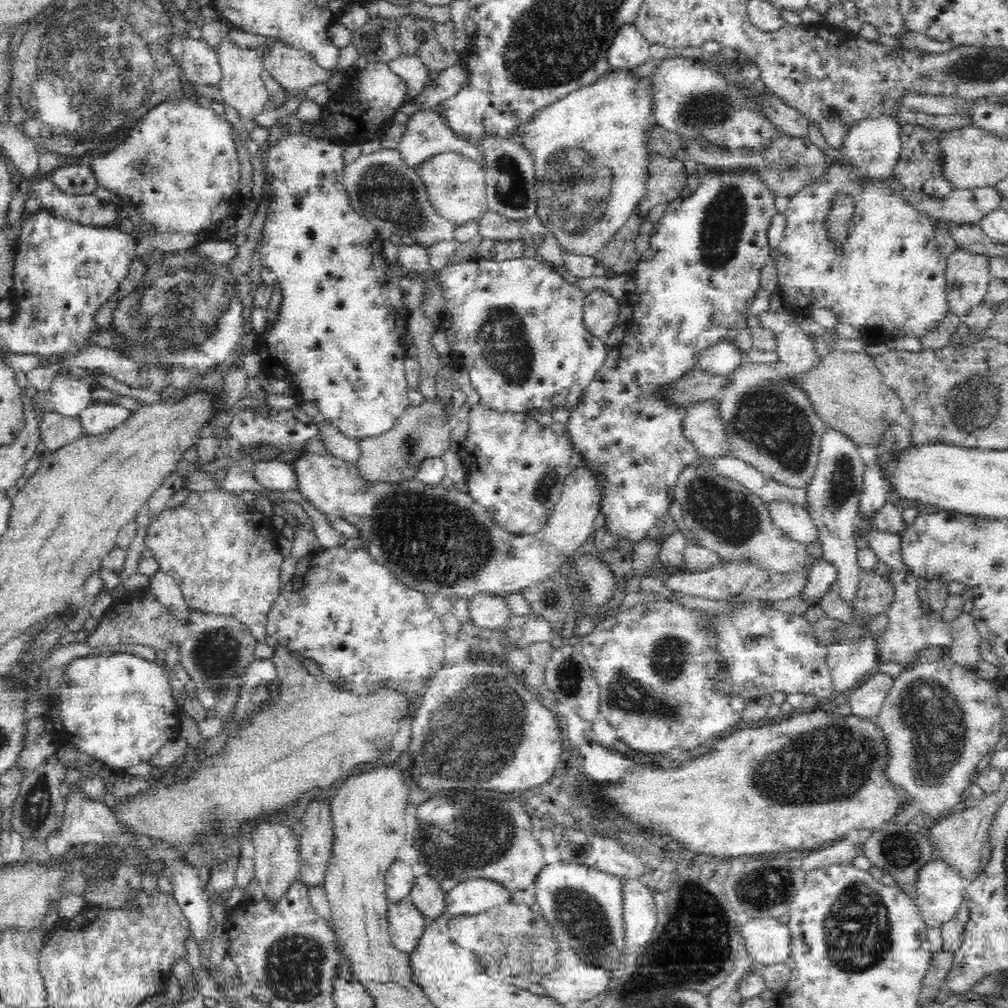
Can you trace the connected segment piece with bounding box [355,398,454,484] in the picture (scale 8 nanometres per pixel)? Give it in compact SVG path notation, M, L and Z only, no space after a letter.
M437 398L423 405L410 405L388 432L359 439L360 457L355 465L360 477L367 483L390 484L402 484L416 478L424 460L441 457L449 450L453 430Z

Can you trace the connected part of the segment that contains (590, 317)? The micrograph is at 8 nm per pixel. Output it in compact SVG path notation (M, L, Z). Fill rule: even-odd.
M594 289L584 302L584 320L592 334L604 341L620 318L620 302L607 290Z

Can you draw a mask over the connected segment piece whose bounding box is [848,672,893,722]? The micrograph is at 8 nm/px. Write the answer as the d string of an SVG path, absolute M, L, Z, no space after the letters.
M874 672L863 686L855 689L849 696L849 704L852 709L852 715L860 720L873 720L876 719L877 713L882 707L882 702L886 698L886 692L890 691L893 679L883 673Z

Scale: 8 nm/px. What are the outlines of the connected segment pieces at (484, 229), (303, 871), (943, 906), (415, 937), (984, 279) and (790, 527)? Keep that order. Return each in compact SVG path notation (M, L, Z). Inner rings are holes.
M486 212L478 220L479 234L484 240L506 242L522 239L521 223L494 212Z
M322 798L312 800L302 825L298 839L299 880L309 889L315 889L324 884L335 841L330 803Z
M938 857L923 866L911 894L926 924L942 927L956 917L966 885L966 880Z
M411 897L390 901L389 907L392 942L398 950L412 954L424 938L430 921L416 908Z
M963 249L948 255L945 279L948 305L954 315L967 315L985 300L990 272L988 258Z
M778 498L774 502L766 503L772 522L781 528L790 538L805 545L818 541L816 527L810 519L808 509L797 500L784 500Z

